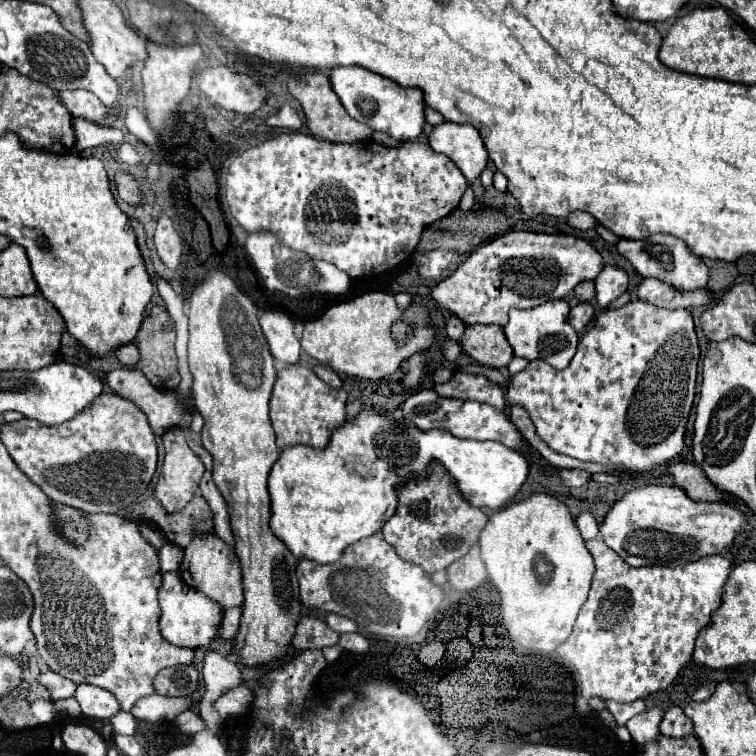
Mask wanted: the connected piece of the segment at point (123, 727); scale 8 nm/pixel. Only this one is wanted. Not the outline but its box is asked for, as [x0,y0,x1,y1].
[109,711,137,735]

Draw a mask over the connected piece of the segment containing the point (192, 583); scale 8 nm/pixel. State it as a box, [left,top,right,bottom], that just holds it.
[179,533,243,609]

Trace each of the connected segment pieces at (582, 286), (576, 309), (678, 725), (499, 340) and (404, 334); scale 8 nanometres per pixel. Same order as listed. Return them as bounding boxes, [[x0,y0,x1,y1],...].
[[575,281,595,301],[569,303,595,333],[661,707,693,737],[463,325,515,369],[391,321,415,341]]

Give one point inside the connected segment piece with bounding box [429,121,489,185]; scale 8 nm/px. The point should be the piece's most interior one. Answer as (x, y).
(462, 144)

